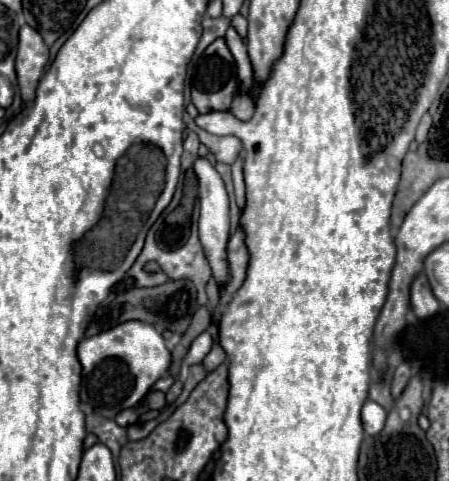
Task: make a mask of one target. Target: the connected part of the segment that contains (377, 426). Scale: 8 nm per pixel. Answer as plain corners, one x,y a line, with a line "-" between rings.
367,401
363,405
363,411
361,411
361,419
363,419
363,429
365,433
369,435
377,435
383,425
385,425
385,419
387,419
387,411
375,403
375,401

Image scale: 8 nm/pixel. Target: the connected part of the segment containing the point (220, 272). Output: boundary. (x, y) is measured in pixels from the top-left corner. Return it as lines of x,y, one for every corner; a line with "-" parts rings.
197,157
193,163
197,181
199,181
199,207
201,207
201,215
199,215
199,237
205,249
205,255
211,263
213,269
213,277
217,279
219,285
223,285
227,281
227,253
225,253
225,245
229,241
229,197
227,197
227,189
225,183
221,179
221,175
215,171
215,167
209,163
207,157

